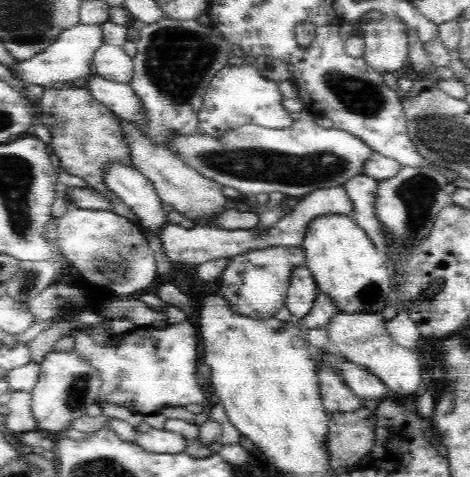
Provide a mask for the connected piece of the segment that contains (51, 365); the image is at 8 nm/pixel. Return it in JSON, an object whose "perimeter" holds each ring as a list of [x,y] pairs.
{"perimeter":[[[51,351],[40,364],[38,383],[31,393],[31,410],[40,432],[63,435],[70,426],[86,414],[86,408],[97,403],[100,393],[100,374],[92,367],[92,363],[85,362],[80,355],[72,351]]]}

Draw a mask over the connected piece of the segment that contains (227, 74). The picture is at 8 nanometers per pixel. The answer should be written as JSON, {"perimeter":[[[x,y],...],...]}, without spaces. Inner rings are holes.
{"perimeter":[[[228,65],[223,67],[206,91],[198,114],[199,128],[210,135],[219,135],[226,129],[244,124],[257,124],[266,128],[288,128],[293,119],[290,111],[282,106],[278,83],[259,73],[255,65]]]}

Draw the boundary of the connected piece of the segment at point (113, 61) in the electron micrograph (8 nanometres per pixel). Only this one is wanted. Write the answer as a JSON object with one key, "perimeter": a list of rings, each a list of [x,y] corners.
{"perimeter":[[[102,44],[96,50],[93,65],[98,76],[116,82],[129,83],[134,76],[134,60],[121,46]]]}

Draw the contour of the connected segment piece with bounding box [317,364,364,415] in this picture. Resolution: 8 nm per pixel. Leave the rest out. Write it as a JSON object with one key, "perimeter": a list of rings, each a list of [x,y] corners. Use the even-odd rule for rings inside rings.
{"perimeter":[[[329,364],[320,366],[320,370],[317,371],[321,400],[326,415],[328,412],[354,412],[354,409],[362,408],[364,405],[362,399],[356,397],[346,387],[346,382]]]}

